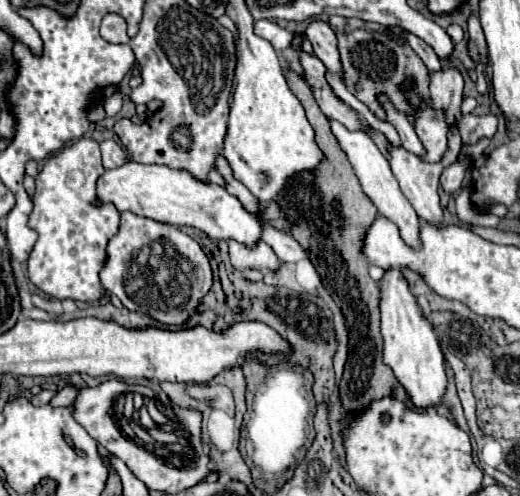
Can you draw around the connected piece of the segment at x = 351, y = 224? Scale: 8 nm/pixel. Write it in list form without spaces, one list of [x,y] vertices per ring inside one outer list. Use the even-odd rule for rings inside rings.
[[[285,69],[287,83],[291,91],[297,95],[303,105],[311,127],[315,129],[315,141],[319,149],[325,153],[325,161],[319,165],[317,173],[301,173],[289,181],[289,185],[281,193],[281,205],[287,215],[297,221],[293,237],[309,251],[309,257],[323,277],[323,285],[333,295],[333,299],[341,305],[347,325],[349,325],[349,359],[345,365],[343,379],[339,383],[341,407],[343,415],[353,415],[371,401],[383,399],[399,391],[399,383],[393,371],[383,363],[383,337],[379,333],[379,285],[369,277],[369,265],[361,255],[361,239],[365,229],[373,223],[377,209],[371,199],[363,193],[351,163],[345,153],[339,149],[331,129],[329,119],[321,113],[309,85],[291,69]],[[333,197],[341,199],[341,221],[331,211]]]

